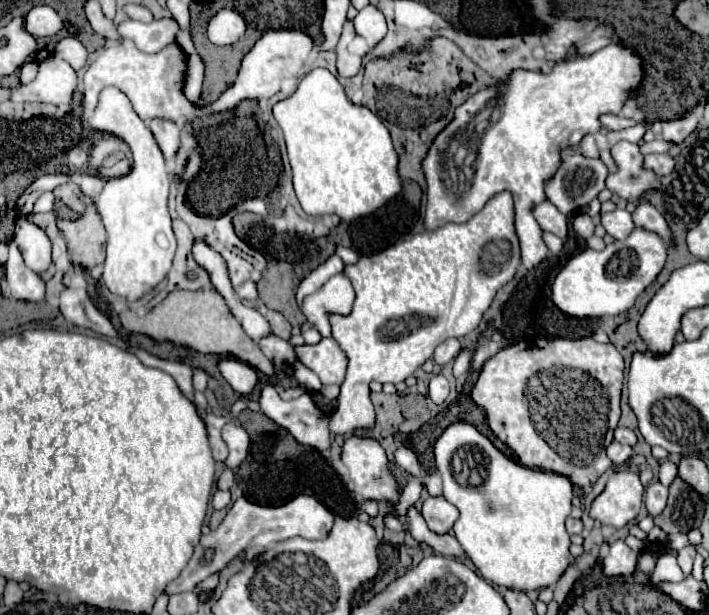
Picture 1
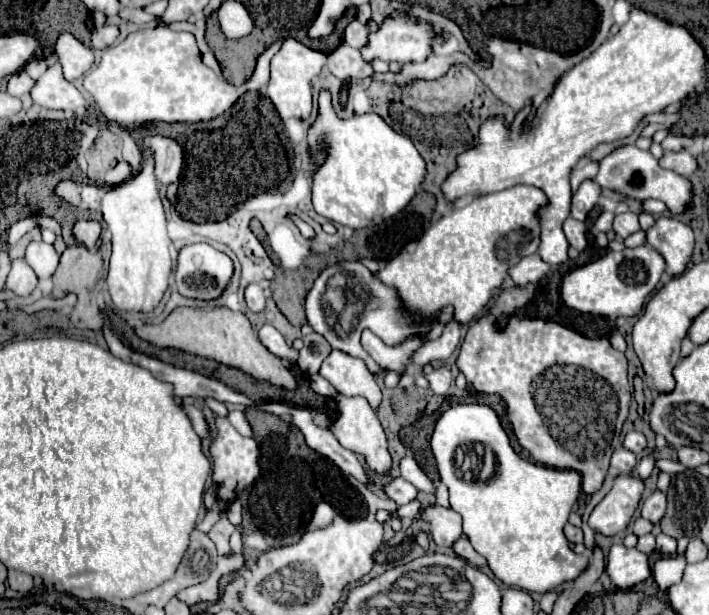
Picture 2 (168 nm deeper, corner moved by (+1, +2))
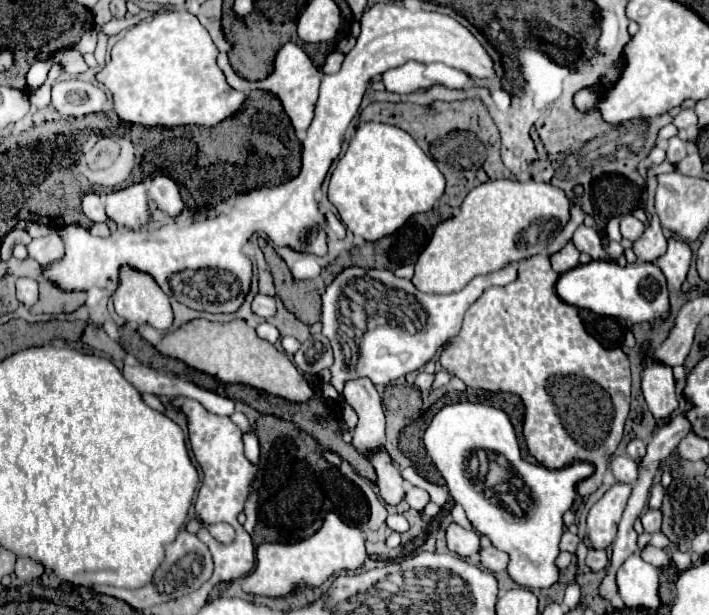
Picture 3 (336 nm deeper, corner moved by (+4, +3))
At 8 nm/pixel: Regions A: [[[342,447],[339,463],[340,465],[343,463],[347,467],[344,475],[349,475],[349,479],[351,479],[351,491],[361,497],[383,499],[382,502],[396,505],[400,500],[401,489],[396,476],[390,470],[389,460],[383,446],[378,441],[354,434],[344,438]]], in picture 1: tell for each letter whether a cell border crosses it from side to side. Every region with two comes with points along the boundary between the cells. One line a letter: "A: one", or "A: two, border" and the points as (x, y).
A: one

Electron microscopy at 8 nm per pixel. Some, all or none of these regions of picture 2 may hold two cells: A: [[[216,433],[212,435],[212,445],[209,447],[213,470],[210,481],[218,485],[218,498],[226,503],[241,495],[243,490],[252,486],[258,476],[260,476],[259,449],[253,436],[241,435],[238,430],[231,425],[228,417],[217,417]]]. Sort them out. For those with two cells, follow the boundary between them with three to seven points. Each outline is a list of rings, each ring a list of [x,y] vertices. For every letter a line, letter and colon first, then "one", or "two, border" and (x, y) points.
A: one

